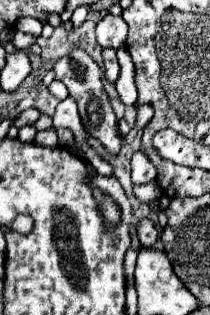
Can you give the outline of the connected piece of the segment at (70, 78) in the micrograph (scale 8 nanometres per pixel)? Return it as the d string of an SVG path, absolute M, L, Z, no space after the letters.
M76 49L72 51L70 55L62 57L56 65L54 65L54 73L56 73L56 79L62 81L70 95L76 99L78 103L78 111L80 111L80 117L82 117L82 125L86 129L86 133L94 139L98 139L102 143L102 147L110 153L110 155L118 155L120 149L122 149L122 139L120 139L120 133L118 133L118 119L114 115L114 111L110 109L110 101L108 101L108 95L106 91L102 89L102 81L100 81L100 67L92 61L92 57L82 51L82 49Z

